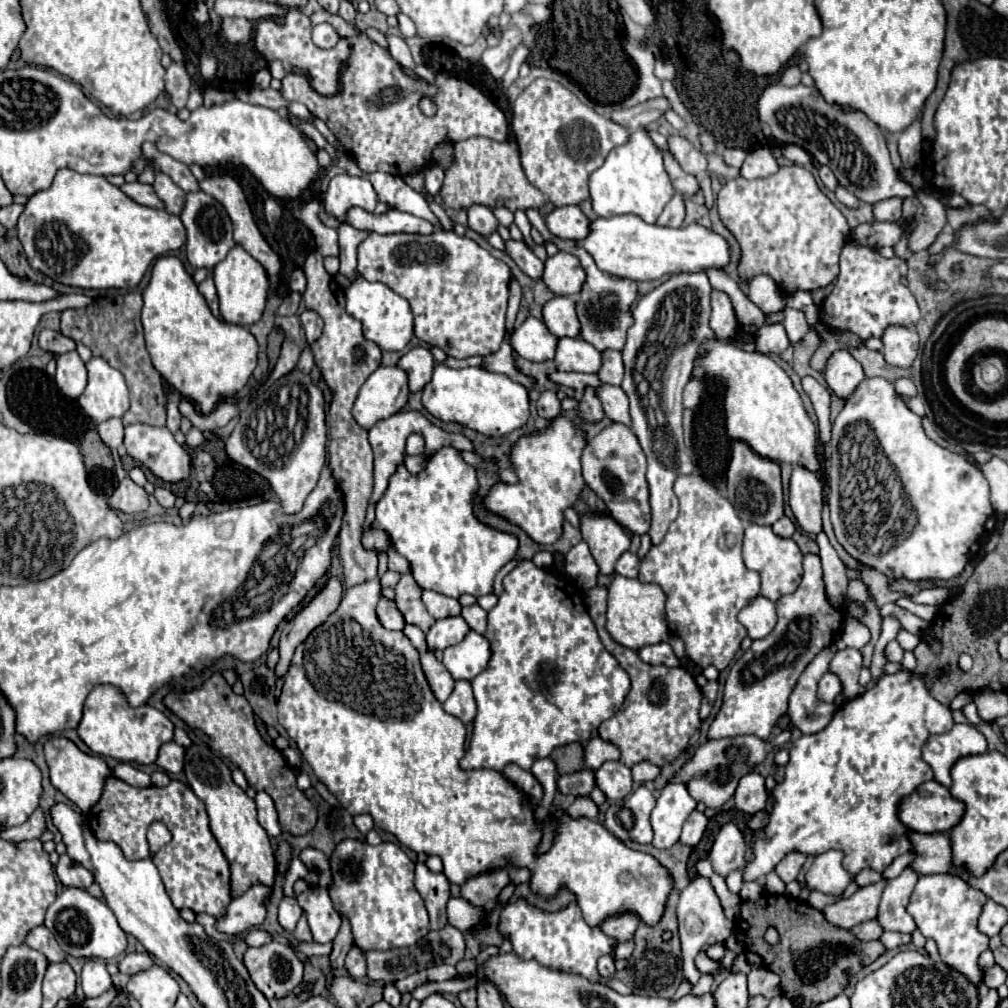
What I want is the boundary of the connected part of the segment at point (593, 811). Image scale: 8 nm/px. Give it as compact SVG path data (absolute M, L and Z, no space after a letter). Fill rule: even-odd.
M589 795L577 797L575 803L571 807L567 807L567 813L571 817L587 817L587 819L595 819L599 815L599 807L593 803L593 799Z

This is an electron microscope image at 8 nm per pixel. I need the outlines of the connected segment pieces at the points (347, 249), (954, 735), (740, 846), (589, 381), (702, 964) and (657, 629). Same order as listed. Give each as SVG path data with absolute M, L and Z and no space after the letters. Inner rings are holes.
M341 223L337 231L339 231L339 259L341 259L339 273L347 277L349 283L353 283L357 279L357 247L369 233L363 233L363 229L351 229L351 225L347 223Z
M955 723L951 731L931 735L923 745L923 759L935 773L935 781L949 787L951 765L965 755L979 755L987 751L987 739L971 723Z
M735 823L723 825L715 843L713 843L711 855L709 855L711 863L713 863L713 869L721 877L727 877L737 867L743 865L745 849L747 849L747 843L745 843L741 831L737 829L737 825Z
M555 371L551 375L551 379L563 387L571 387L571 389L579 389L583 391L585 387L595 387L599 389L599 385L603 385L603 381L599 381L597 375L585 375L585 373L561 373Z
M705 951L697 955L697 959L695 959L695 965L697 965L697 969L699 969L701 973L711 973L711 975L717 975L717 973L727 973L727 969L723 969L719 961L715 961L715 959L709 959L709 957L705 955Z
M615 573L607 591L607 631L617 643L639 651L645 645L663 643L669 639L669 627L665 619L667 595L663 589L659 589L659 585L639 583L637 579L627 579Z

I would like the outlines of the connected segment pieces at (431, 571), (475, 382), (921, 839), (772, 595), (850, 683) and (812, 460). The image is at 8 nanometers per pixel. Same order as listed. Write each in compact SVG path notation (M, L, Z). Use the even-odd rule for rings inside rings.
M443 447L439 449L439 453L433 453L427 459L425 469L417 475L411 475L403 463L397 465L395 473L391 475L387 493L383 493L383 497L375 505L373 529L381 529L389 535L397 553L409 561L411 573L421 589L433 589L455 599L459 599L465 593L475 597L493 593L495 573L517 555L519 549L517 535L493 529L481 523L473 513L473 499L477 491L479 491L477 471L475 467L465 463L461 451L457 451L455 447Z
M435 365L431 381L423 387L423 407L441 421L453 421L487 437L501 437L519 429L529 419L529 395L527 389L507 375L491 373L481 367L451 369L447 365Z
M911 831L911 851L915 859L909 863L919 875L931 873L959 873L951 863L951 845L945 833L917 833Z
M749 525L745 529L745 539L743 539L743 559L747 569L753 569L761 575L761 595L777 601L779 597L793 593L799 587L801 575L803 575L803 555L799 551L799 547L795 545L793 539L783 539L777 537L771 527L765 525Z
M857 649L837 651L829 665L829 669L841 679L843 693L847 695L847 699L855 699L857 695L861 695L865 691L857 683L861 667L863 667L863 657L861 657L861 651L857 651Z
M719 339L703 343L707 355L695 359L695 379L687 383L683 405L694 410L700 403L709 379L720 380L725 390L725 427L729 437L745 441L755 453L777 463L799 465L817 473L821 469L817 457L817 427L807 415L799 393L795 391L789 375L767 355L753 351L747 353L735 345Z

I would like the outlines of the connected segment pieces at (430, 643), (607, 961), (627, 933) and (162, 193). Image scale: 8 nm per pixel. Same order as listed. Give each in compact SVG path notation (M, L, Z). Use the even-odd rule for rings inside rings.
M463 617L439 619L427 631L427 649L429 651L435 651L435 649L443 651L451 645L457 645L459 641L463 641L467 631L469 631L469 625L463 621Z
M603 955L603 957L599 957L599 961L597 961L597 969L599 969L599 975L601 975L601 977L605 977L605 979L613 977L613 973L615 973L613 957L611 957L611 955Z
M625 913L625 915L619 915L619 917L605 919L601 929L603 929L603 933L607 933L607 937L615 939L617 945L621 945L621 943L633 941L637 925L639 925L639 917L633 915L633 913Z
M155 173L155 183L153 189L157 193L157 197L163 201L165 211L179 215L183 205L185 205L185 191L181 187L177 187L167 175L163 173Z

